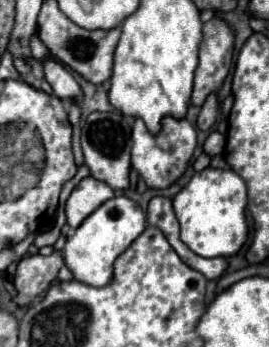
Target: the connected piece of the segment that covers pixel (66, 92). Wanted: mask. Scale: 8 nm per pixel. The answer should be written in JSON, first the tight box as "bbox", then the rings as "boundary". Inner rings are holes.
{"bbox":[43,59,81,101],"boundary":[[[45,59],[43,61],[43,71],[45,71],[47,83],[53,87],[55,95],[59,99],[81,101],[81,89],[77,85],[77,81],[71,77],[71,73],[61,63],[55,63],[53,59]]]}

